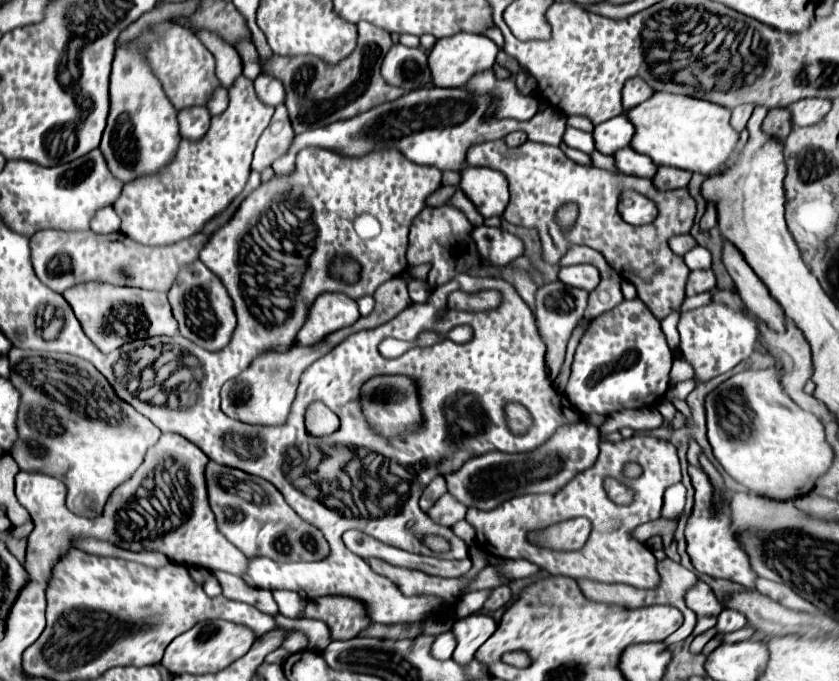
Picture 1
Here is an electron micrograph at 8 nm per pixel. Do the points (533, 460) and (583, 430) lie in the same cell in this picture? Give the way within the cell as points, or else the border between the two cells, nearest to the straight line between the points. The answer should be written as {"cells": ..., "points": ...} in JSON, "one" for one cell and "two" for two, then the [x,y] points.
{"cells":"one","points":[[559,443]]}

